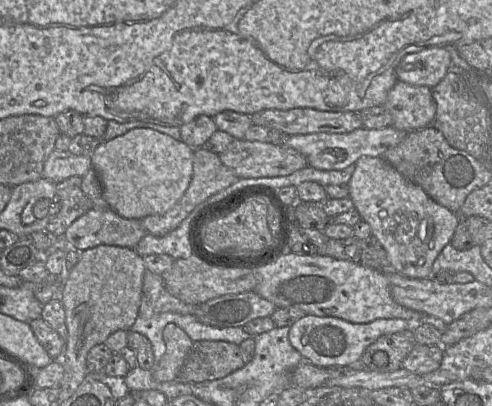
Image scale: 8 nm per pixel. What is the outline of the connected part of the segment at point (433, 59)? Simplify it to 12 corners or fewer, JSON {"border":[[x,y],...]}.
{"border":[[449,51],[406,54],[400,82],[433,88],[451,69]]}

